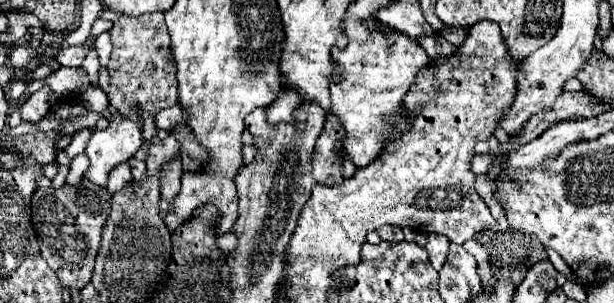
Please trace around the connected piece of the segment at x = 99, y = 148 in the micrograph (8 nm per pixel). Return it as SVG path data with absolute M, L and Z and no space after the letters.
M113 113L105 129L93 131L87 143L87 155L91 159L85 177L105 187L111 169L129 157L143 145L143 123L131 121L121 113Z

